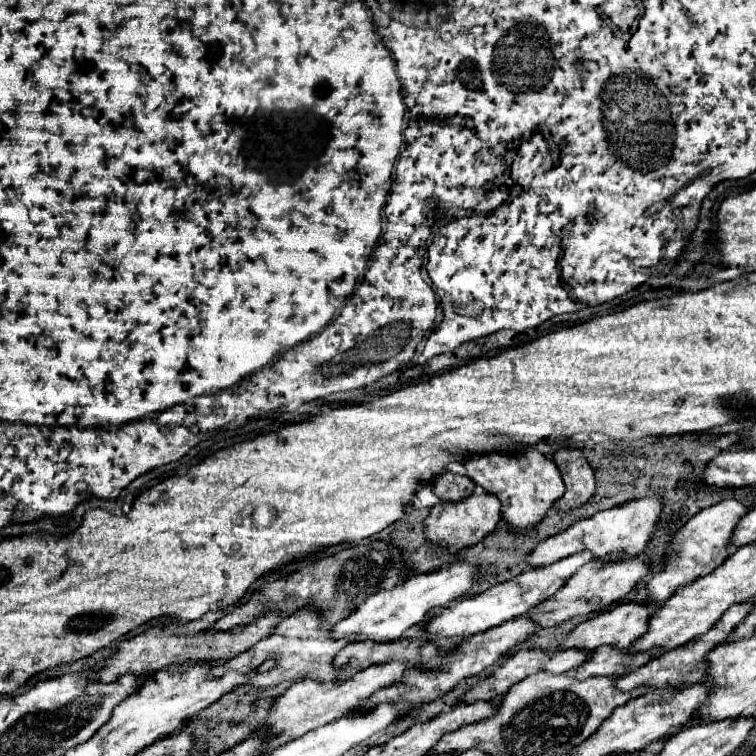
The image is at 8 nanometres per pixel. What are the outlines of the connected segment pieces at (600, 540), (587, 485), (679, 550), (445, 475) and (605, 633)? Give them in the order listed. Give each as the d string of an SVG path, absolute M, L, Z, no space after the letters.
M644 496L638 500L628 500L624 504L612 506L608 510L602 510L590 518L578 520L576 524L572 524L570 528L566 528L564 532L546 538L544 542L538 544L538 548L534 548L534 552L528 556L530 566L532 568L540 568L546 564L552 564L556 560L562 560L570 554L582 552L582 550L592 550L596 558L608 558L608 556L618 556L620 552L628 552L630 556L640 554L646 544L650 542L654 530L656 530L656 522L662 514L664 508L664 496Z
M560 448L554 452L554 462L566 484L566 494L554 502L554 508L568 512L588 502L596 492L596 484L594 470L586 462L584 454L578 448Z
M726 498L710 508L704 508L702 512L698 512L696 516L692 516L674 536L670 550L676 552L674 558L666 560L666 568L664 572L660 572L658 576L654 576L646 590L648 590L648 604L660 604L664 600L668 600L680 586L686 586L706 574L710 574L714 568L718 568L732 552L734 552L734 544L730 544L732 532L738 526L738 522L742 520L742 516L746 516L746 512L750 510L750 506L746 506L740 500L734 498Z
M442 472L432 480L432 490L442 502L458 502L468 498L474 492L474 482L468 476L452 474L452 472Z
M624 602L624 604L616 604L610 610L600 612L598 616L578 624L564 640L562 640L562 648L582 648L586 652L596 650L598 646L618 646L620 650L628 650L630 644L638 638L646 634L648 628L648 618L650 618L650 606L648 604L638 604L638 602Z

